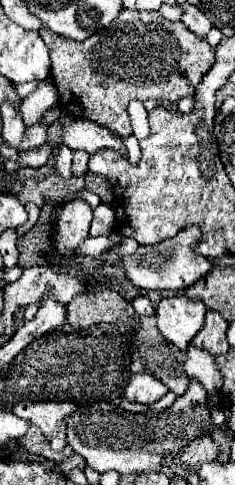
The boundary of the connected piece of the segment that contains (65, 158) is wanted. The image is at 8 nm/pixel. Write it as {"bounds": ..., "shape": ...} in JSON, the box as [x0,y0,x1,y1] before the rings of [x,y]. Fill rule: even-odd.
{"bounds":[55,146,73,179],"shape":[[[61,146],[57,160],[55,160],[55,168],[64,179],[69,179],[72,176],[72,160],[73,152],[69,152],[65,146]]]}

